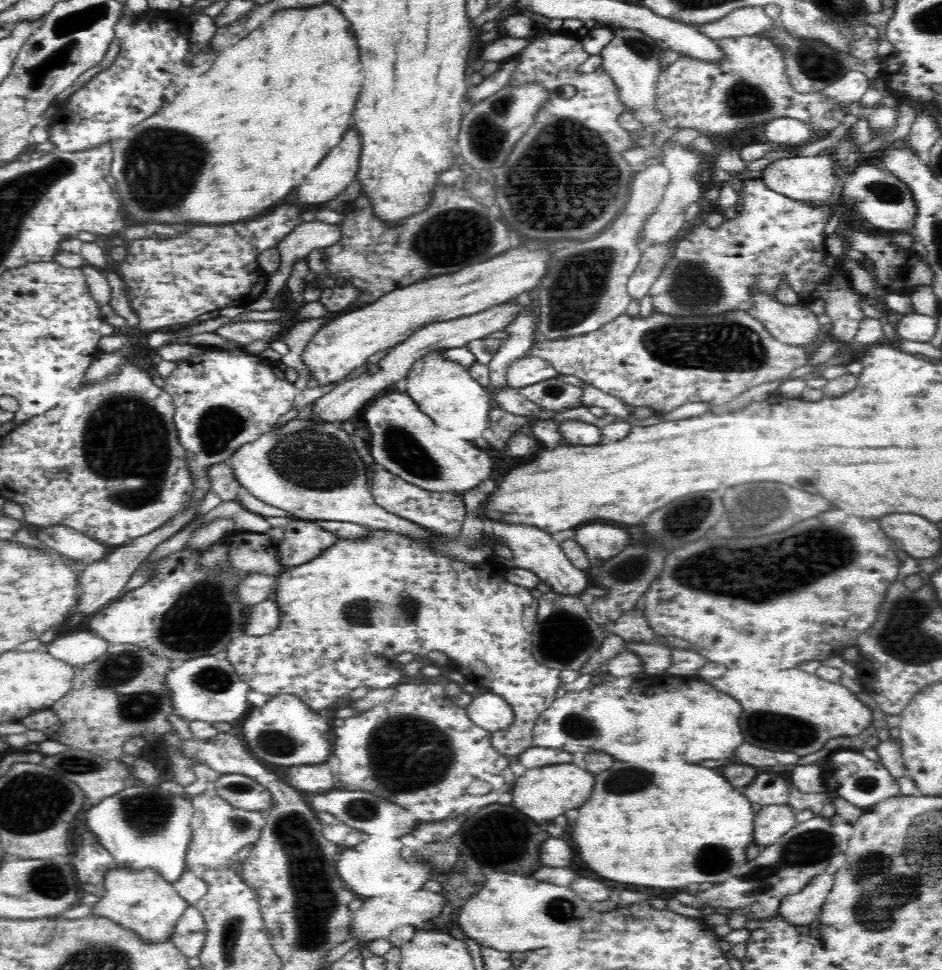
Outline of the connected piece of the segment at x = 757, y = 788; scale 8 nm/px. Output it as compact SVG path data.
M760 771L752 784L742 788L742 794L750 802L762 806L786 804L790 799L790 787L787 780L780 778L777 773Z

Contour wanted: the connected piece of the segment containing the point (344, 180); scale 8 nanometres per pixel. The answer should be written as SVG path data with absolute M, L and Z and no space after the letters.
M350 128L342 142L332 148L332 152L326 156L326 160L320 162L320 166L316 166L316 170L312 170L312 174L308 174L308 178L298 186L296 190L296 200L302 204L308 204L306 208L323 207L325 203L338 196L344 188L350 186L350 182L356 180L356 172L358 172L358 160L360 160L360 150L362 150L362 138L356 132L356 128Z

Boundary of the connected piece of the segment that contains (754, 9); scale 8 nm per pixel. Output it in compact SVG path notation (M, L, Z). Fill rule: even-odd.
M745 6L737 8L716 20L702 26L702 33L713 40L735 38L743 35L759 35L764 28L774 24L761 6Z

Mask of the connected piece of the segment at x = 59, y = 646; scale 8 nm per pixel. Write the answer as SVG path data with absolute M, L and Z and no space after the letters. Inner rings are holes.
M85 628L83 631L66 632L56 640L46 644L47 653L54 658L71 664L83 665L102 656L110 646L110 642Z

